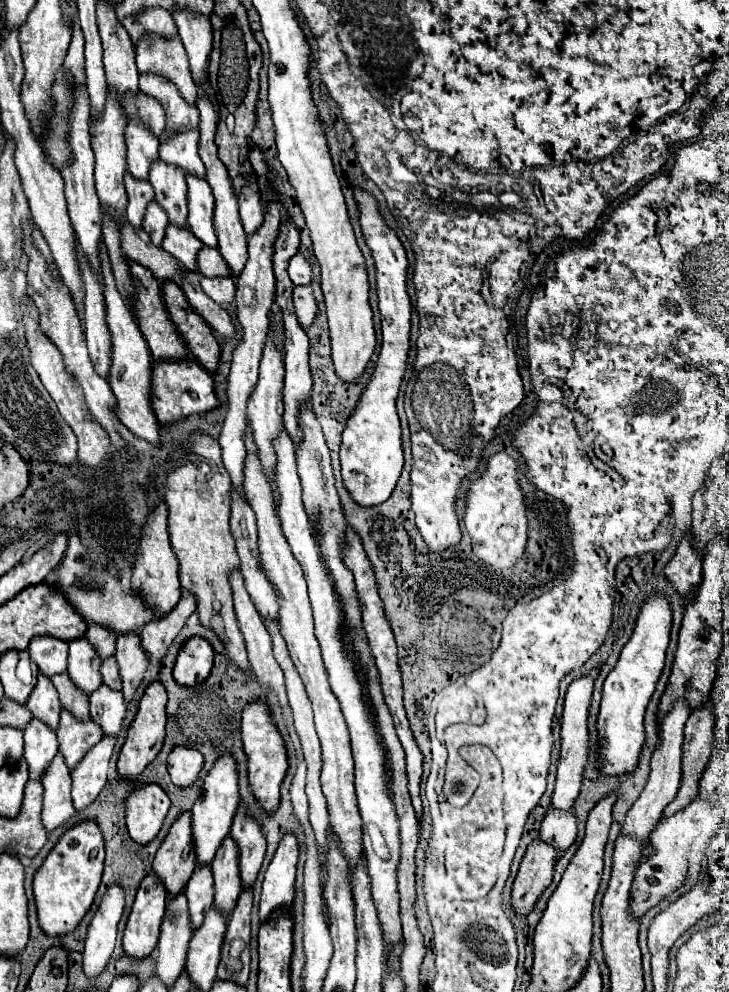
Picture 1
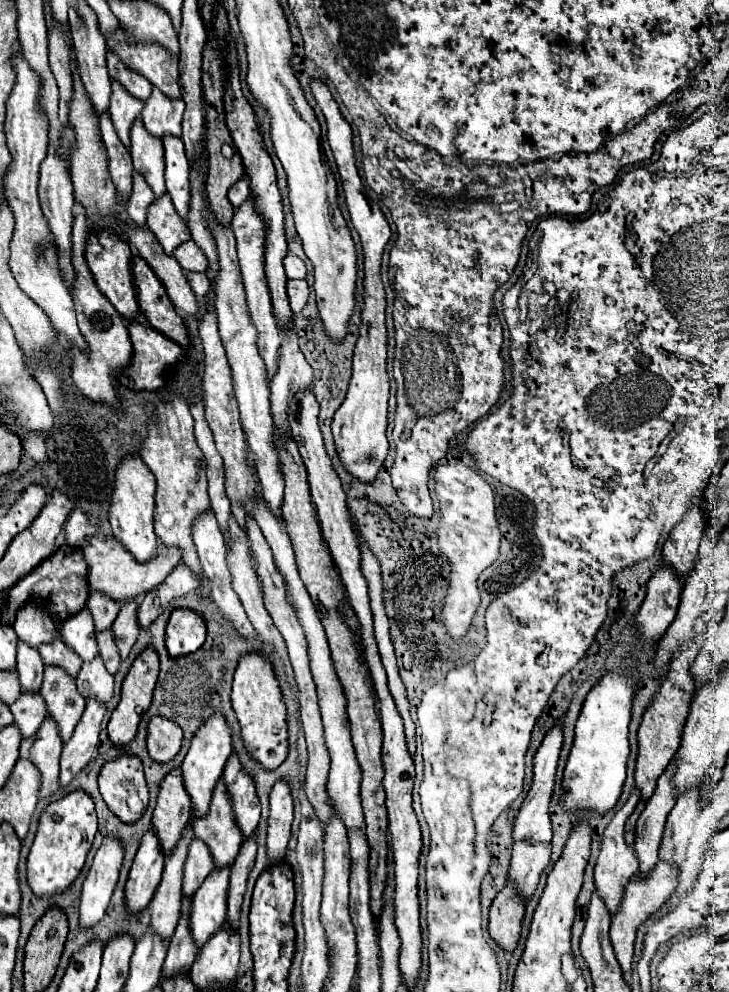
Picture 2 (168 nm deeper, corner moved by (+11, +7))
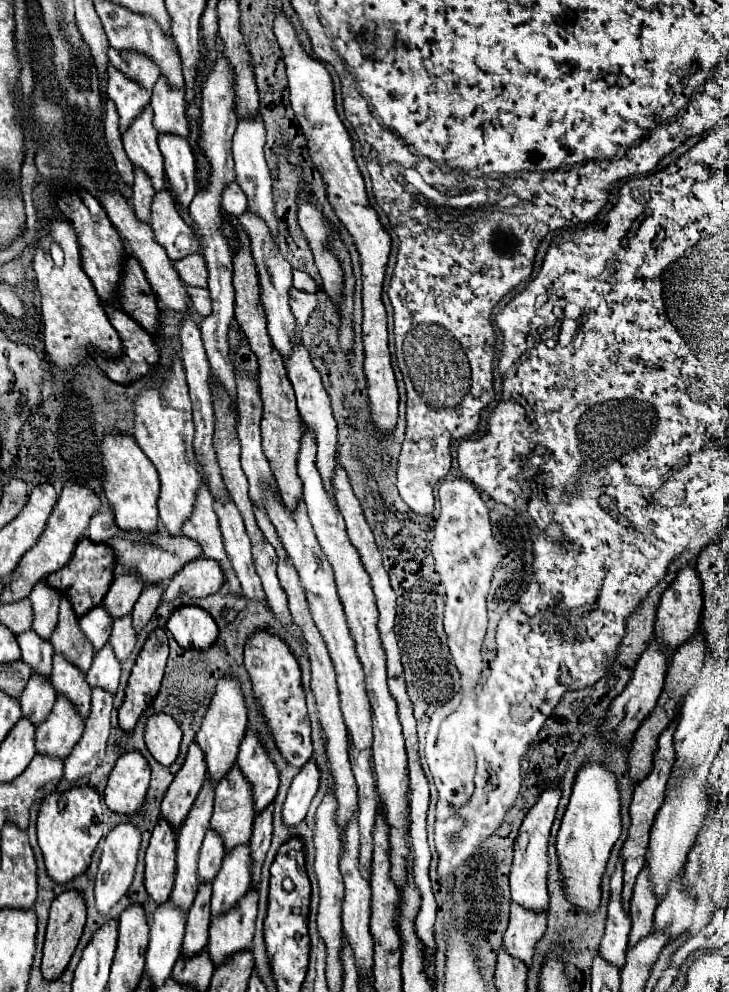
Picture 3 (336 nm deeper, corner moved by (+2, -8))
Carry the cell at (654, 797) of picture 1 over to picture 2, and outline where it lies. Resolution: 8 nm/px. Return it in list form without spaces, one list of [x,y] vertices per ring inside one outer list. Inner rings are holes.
[[[637,791],[631,793],[627,805],[617,811],[617,815],[613,817],[613,821],[607,825],[605,829],[605,835],[603,835],[603,843],[601,843],[601,851],[599,851],[599,857],[597,857],[597,865],[595,865],[595,885],[597,885],[597,895],[601,895],[605,907],[609,909],[609,913],[617,913],[617,905],[621,903],[621,897],[625,893],[625,885],[629,883],[629,879],[637,873],[637,859],[633,857],[633,847],[631,845],[625,845],[625,839],[623,839],[623,833],[625,833],[625,821],[629,819],[629,815],[633,813],[635,805],[637,805],[639,797],[637,797]]]

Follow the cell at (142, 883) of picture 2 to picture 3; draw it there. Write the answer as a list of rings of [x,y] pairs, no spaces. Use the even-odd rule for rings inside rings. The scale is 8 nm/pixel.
[[[160,820],[152,832],[146,850],[144,886],[156,906],[164,904],[172,892],[176,872],[176,834],[166,820]]]

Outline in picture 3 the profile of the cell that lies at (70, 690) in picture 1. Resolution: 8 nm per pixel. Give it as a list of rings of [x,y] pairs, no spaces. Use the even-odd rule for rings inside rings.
[[[66,598],[60,602],[58,628],[54,630],[50,644],[54,646],[54,654],[62,654],[68,662],[74,662],[74,666],[78,666],[84,674],[90,670],[94,658],[92,644],[78,628],[78,618]]]

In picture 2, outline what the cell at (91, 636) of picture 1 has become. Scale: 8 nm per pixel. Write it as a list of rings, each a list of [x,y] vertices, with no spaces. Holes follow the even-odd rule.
[[[95,591],[95,593],[89,593],[87,609],[93,615],[95,629],[101,631],[101,629],[109,629],[113,625],[113,621],[117,619],[117,613],[121,609],[121,603],[113,601],[113,597],[107,597],[105,593]]]

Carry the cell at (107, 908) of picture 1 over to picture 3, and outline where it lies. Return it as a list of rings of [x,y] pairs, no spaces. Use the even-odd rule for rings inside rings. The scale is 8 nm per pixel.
[[[118,824],[104,838],[104,848],[102,848],[104,852],[102,852],[102,858],[100,858],[100,868],[98,868],[96,886],[94,886],[96,908],[98,908],[100,914],[108,914],[112,910],[112,906],[128,892],[132,878],[134,878],[138,848],[140,848],[140,830],[132,824]]]

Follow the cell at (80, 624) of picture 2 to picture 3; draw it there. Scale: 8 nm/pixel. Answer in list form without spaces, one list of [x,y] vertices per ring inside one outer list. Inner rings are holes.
[[[102,606],[92,608],[88,614],[84,614],[80,618],[80,630],[94,646],[94,654],[98,654],[102,650],[102,646],[108,642],[110,628],[112,628],[112,618]]]

